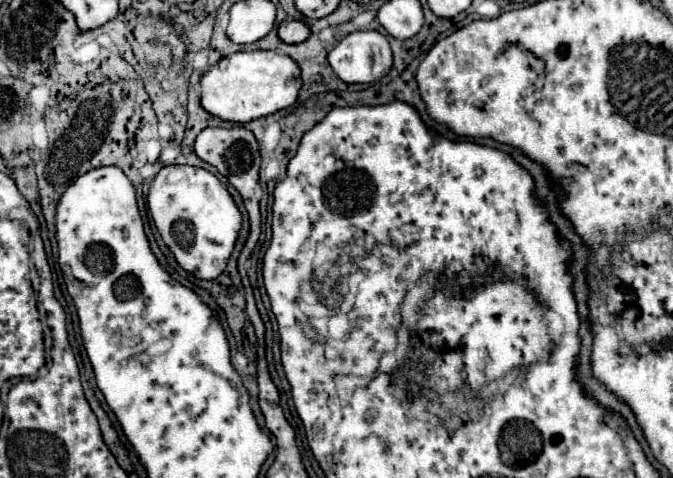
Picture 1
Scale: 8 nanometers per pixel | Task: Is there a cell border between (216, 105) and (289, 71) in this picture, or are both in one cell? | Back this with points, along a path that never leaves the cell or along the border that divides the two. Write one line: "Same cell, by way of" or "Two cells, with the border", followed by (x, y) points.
Same cell, by way of (252, 79)

